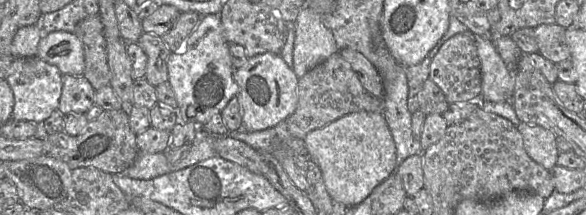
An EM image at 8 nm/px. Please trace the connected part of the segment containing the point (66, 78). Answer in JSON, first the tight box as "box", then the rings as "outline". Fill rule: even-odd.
{"box":[58,75,95,114],"outline":[[[62,75],[58,111],[62,114],[86,114],[95,104],[95,90],[84,76]]]}

